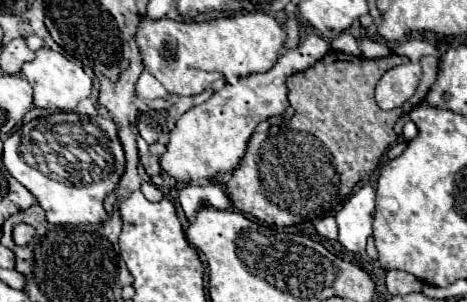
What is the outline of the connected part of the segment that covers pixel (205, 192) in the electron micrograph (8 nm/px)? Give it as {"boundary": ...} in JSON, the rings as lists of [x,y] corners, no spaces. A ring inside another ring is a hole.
{"boundary":[[[191,185],[181,187],[179,205],[191,221],[201,205],[213,205],[217,209],[233,209],[233,201],[219,185]]]}

